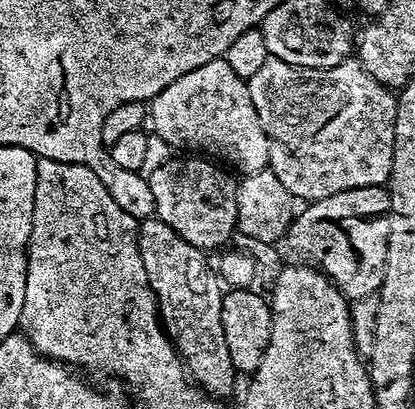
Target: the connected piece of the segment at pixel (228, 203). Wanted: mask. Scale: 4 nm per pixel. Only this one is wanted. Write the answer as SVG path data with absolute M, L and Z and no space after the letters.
M168 159L160 163L152 172L147 172L154 209L158 216L174 233L178 233L197 249L203 249L207 243L216 243L224 234L229 234L232 226L232 192L229 184L224 184L214 172L200 163L187 163L184 159Z

